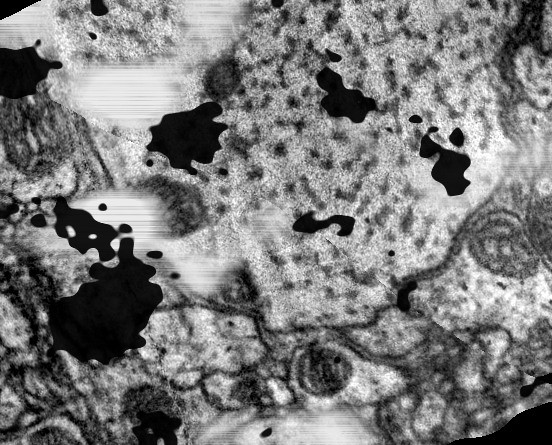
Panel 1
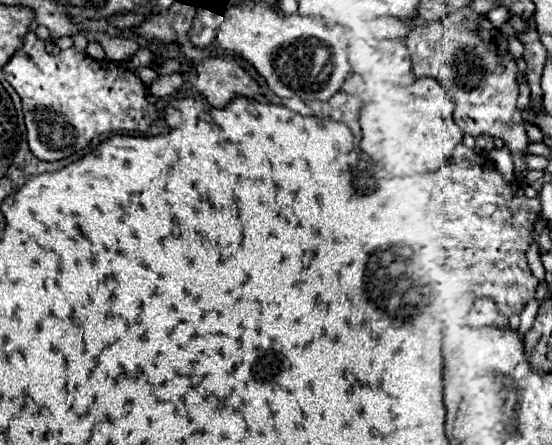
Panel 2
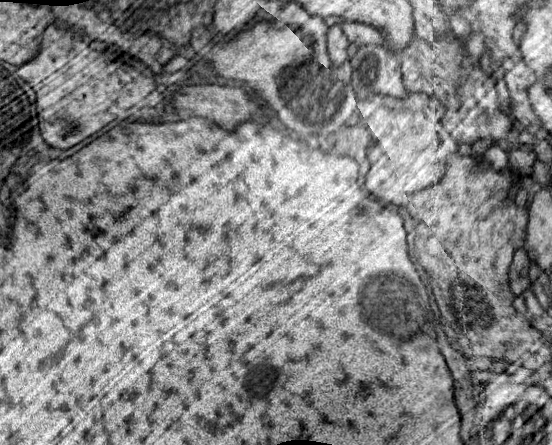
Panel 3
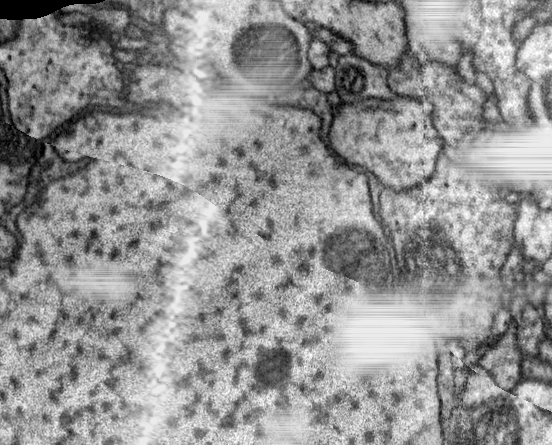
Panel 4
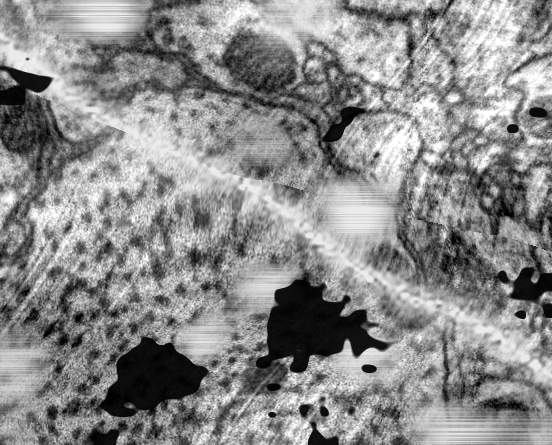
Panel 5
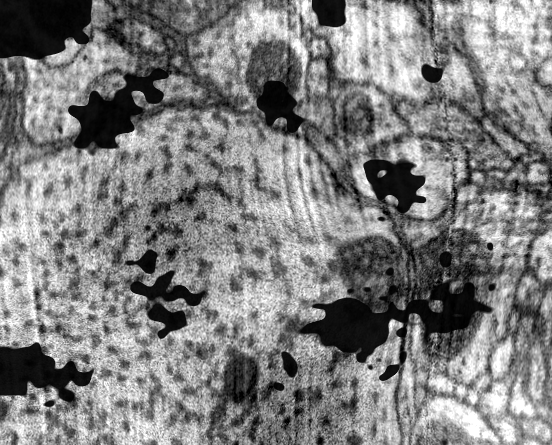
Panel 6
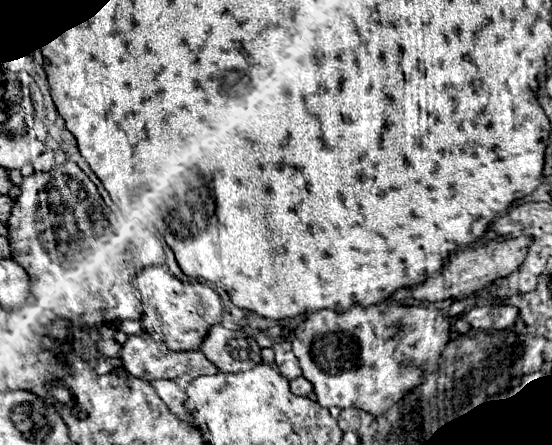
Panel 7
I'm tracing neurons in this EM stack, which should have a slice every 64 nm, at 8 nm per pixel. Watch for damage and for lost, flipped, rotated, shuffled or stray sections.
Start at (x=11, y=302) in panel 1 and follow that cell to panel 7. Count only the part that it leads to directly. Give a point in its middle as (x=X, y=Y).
(x=4, y=278)

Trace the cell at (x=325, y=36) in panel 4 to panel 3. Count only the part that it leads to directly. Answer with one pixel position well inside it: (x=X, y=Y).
(x=361, y=34)

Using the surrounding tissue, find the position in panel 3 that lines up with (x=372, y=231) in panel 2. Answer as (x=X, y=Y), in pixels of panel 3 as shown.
(x=371, y=261)

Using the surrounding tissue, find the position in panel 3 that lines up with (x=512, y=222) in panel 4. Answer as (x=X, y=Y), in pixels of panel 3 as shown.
(x=518, y=230)

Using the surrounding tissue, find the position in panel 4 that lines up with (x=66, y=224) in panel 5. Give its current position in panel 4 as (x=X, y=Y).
(x=51, y=237)

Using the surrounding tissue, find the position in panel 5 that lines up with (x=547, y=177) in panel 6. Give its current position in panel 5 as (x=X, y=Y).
(x=481, y=158)

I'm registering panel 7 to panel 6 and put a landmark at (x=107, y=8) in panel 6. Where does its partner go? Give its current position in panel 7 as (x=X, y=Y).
(x=531, y=322)

